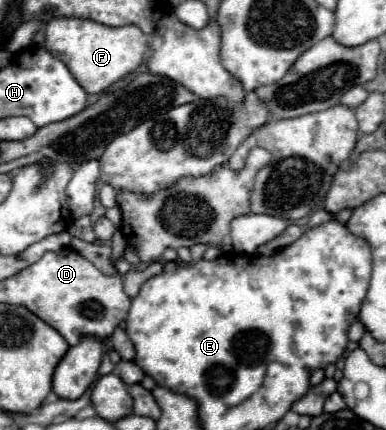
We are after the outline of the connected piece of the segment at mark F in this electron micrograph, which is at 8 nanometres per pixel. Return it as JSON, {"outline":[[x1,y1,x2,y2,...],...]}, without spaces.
{"outline":[[55,17,45,27,45,49,67,65,75,81,87,93,101,93,109,85,133,73,143,63,147,41,149,37,135,25,107,27,91,19,77,17]]}

